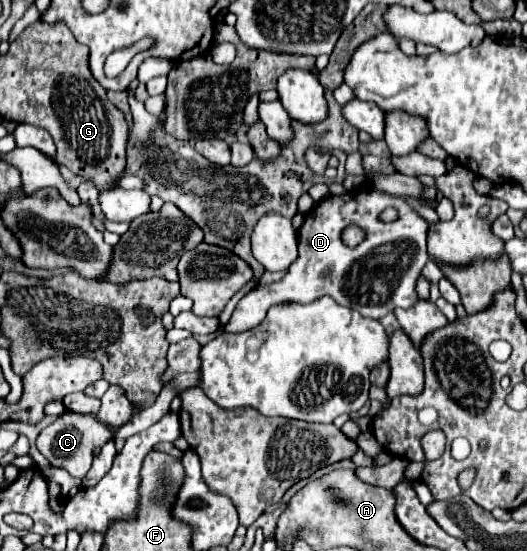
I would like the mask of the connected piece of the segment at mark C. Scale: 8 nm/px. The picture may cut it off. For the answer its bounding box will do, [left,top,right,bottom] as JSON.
[37,411,113,479]

